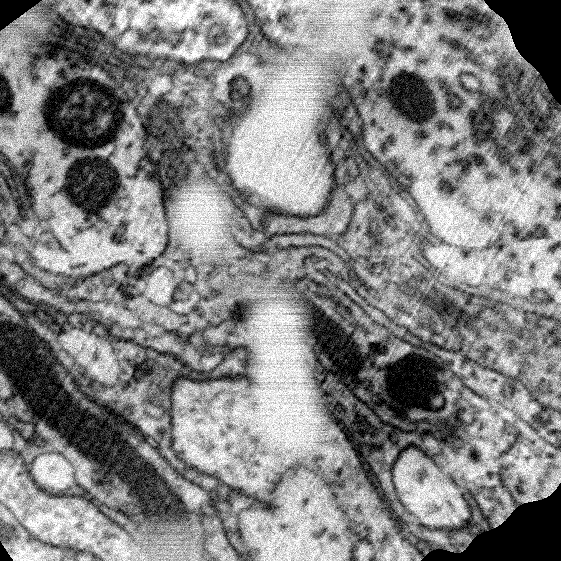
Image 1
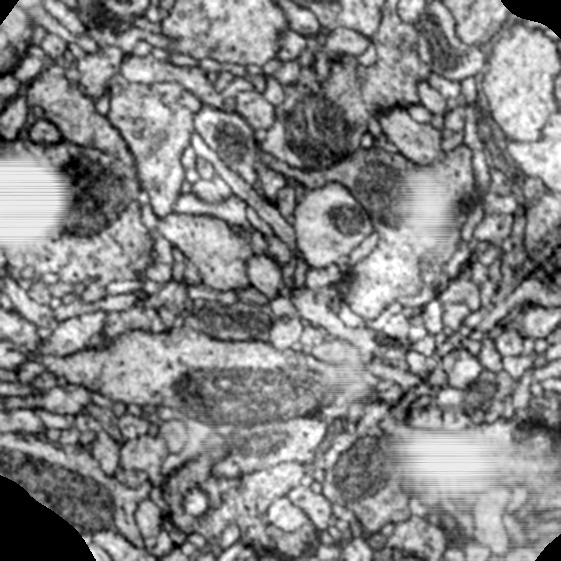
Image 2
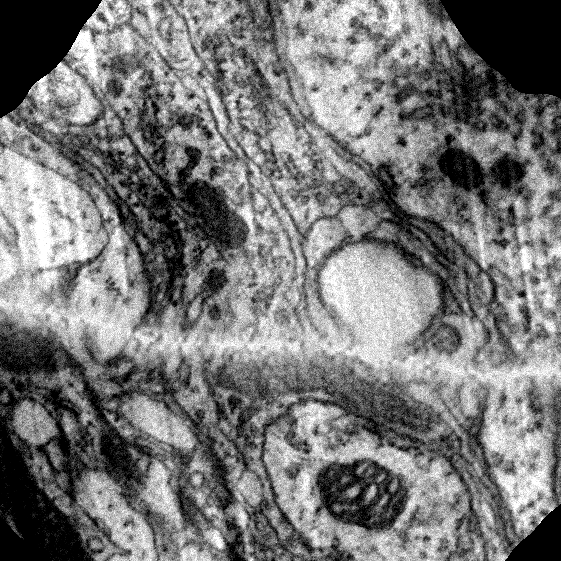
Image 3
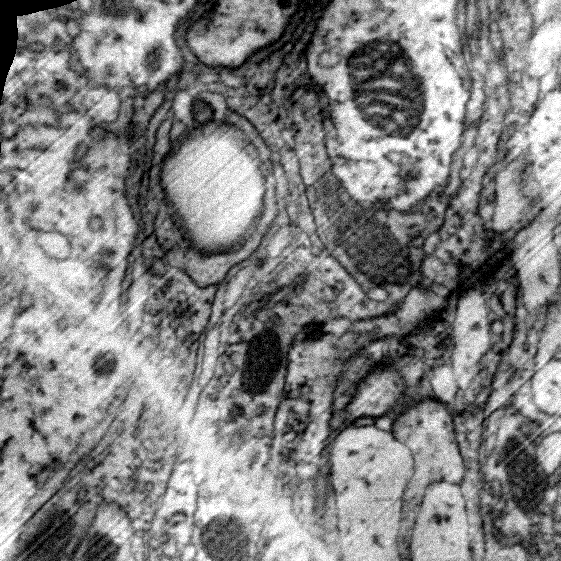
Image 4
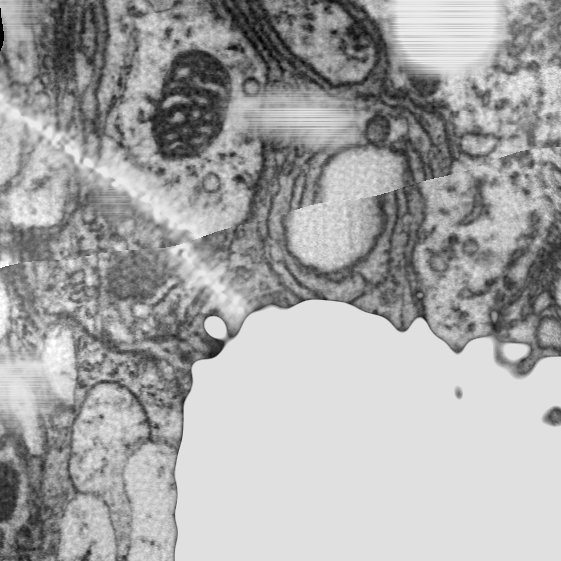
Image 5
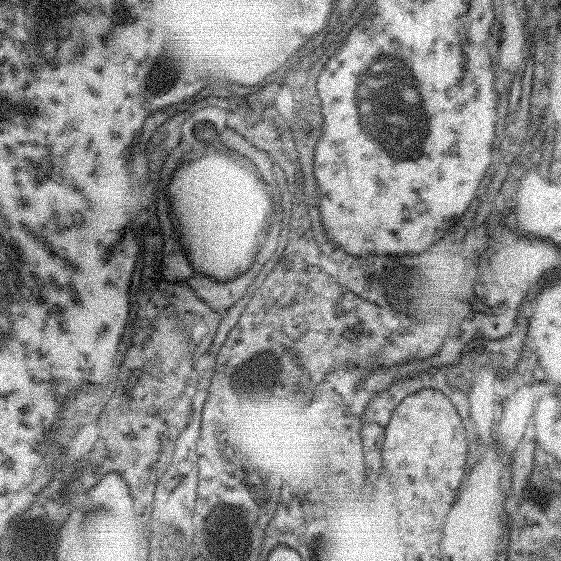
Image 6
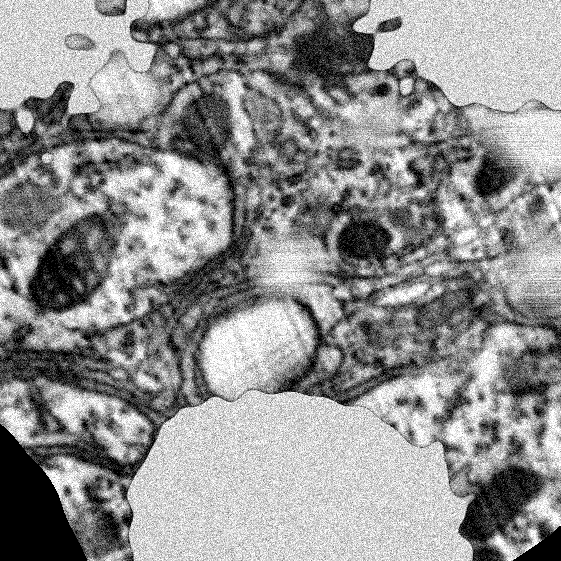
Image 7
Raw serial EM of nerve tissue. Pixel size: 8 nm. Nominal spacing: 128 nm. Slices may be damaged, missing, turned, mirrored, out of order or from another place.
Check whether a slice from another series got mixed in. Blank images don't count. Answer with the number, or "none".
2

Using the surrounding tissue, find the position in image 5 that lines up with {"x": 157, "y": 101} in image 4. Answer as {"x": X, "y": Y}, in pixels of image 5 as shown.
{"x": 419, "y": 112}

